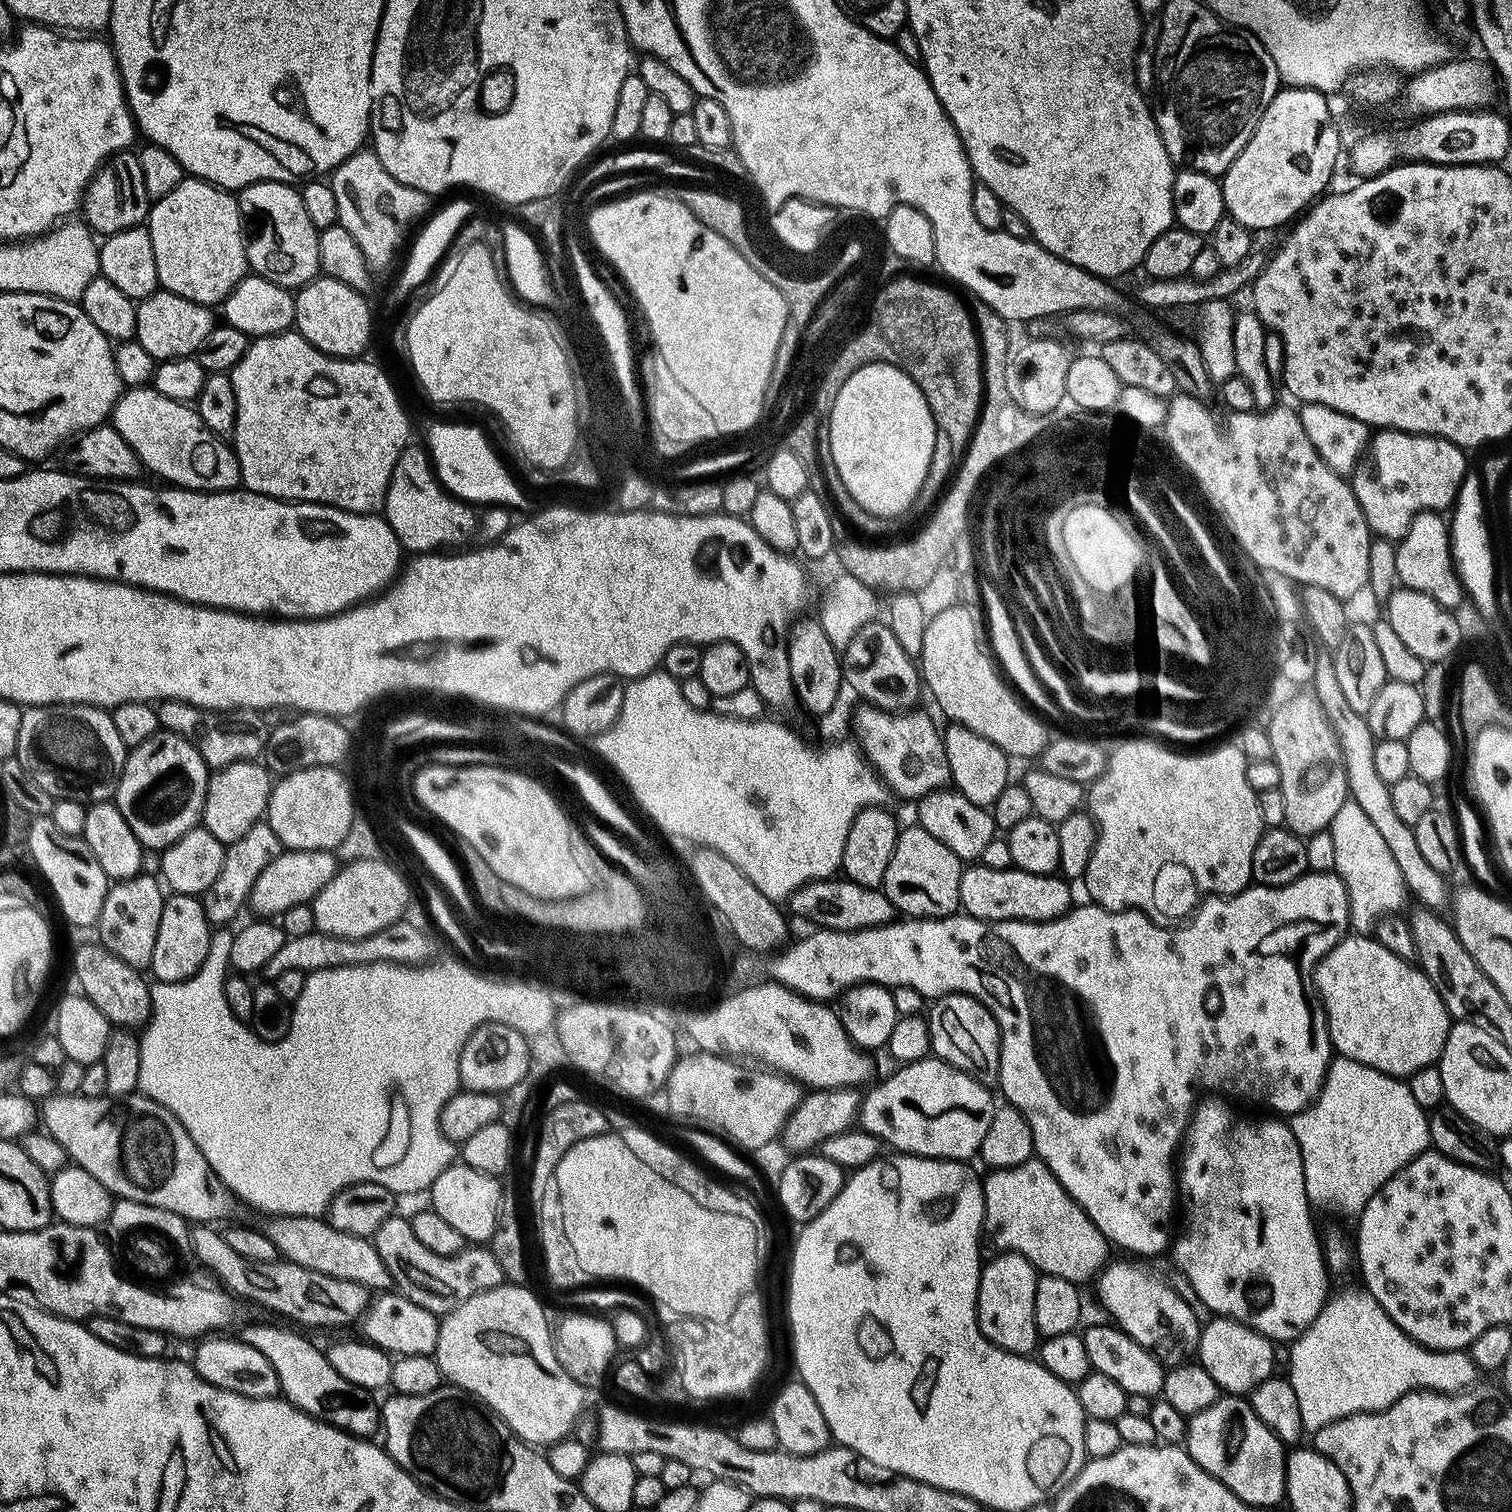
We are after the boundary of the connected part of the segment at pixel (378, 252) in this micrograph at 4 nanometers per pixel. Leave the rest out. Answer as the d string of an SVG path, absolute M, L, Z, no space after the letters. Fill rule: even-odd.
M361 150L346 158L346 162L339 164L331 173L330 183L334 198L338 198L338 222L350 230L354 242L362 246L362 254L373 270L386 267L395 258L396 251L405 247L413 231L412 223L420 219L423 221L430 212L429 193L398 182L398 178L382 166L376 153L371 150Z

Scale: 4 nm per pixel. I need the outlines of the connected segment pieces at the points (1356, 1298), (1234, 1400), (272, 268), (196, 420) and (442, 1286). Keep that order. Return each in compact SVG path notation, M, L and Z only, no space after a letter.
M1368 1291L1340 1292L1331 1297L1312 1325L1291 1341L1286 1379L1294 1386L1305 1429L1315 1430L1359 1412L1382 1412L1411 1392L1463 1392L1477 1383L1478 1369L1467 1351L1430 1350L1410 1338L1378 1306Z
M1224 1394L1214 1402L1214 1406L1206 1406L1198 1414L1187 1417L1188 1438L1186 1451L1188 1457L1206 1474L1218 1478L1218 1482L1226 1485L1231 1492L1238 1494L1242 1502L1268 1510L1275 1504L1283 1505L1286 1500L1286 1466L1288 1465L1288 1452L1286 1445L1276 1435L1258 1414L1254 1414L1251 1403L1240 1394Z
M260 180L239 189L241 217L256 223L256 233L247 241L248 266L255 275L289 290L299 290L321 275L318 258L319 231L302 206L300 188L277 180Z
M152 387L128 388L121 395L114 406L110 417L112 427L122 434L122 438L138 454L141 465L148 468L156 476L161 476L161 481L178 488L189 488L191 492L230 492L241 487L240 467L236 461L236 453L228 448L221 437L216 436L202 422L195 407L179 404L170 398L162 398L162 394L155 392Z
M400 1214L386 1218L386 1222L382 1222L382 1226L378 1226L378 1230L370 1239L372 1245L378 1250L378 1258L382 1258L382 1262L386 1262L386 1270L390 1270L390 1278L395 1291L399 1292L401 1296L410 1298L410 1302L422 1306L422 1310L430 1310L438 1318L443 1318L448 1312L455 1310L460 1303L466 1302L468 1298L473 1298L479 1292L488 1291L505 1283L502 1266L498 1266L498 1258L494 1258L491 1247L466 1246L457 1256L439 1256L426 1250L426 1246L422 1246L422 1242L418 1242L414 1230L410 1230L410 1219L402 1218Z

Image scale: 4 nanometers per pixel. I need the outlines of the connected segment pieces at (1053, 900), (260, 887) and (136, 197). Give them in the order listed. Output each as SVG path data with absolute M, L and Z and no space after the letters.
M981 862L964 868L960 883L960 908L979 920L1057 920L1073 907L1073 885L1059 875L1039 876L1015 866L988 869Z
M291 849L281 851L280 856L274 858L274 862L270 862L270 866L266 866L266 870L262 870L262 874L258 874L258 882L254 882L254 886L248 895L250 908L256 911L255 915L257 917L280 918L294 906L299 904L311 905L312 899L336 877L338 871L336 855L335 851L324 851L322 849Z
M125 150L117 152L110 160L104 161L92 175L88 189L84 191L82 201L83 223L93 233L107 238L127 228L143 225L148 219L150 201L146 194L146 185L142 178L142 166L138 166L136 152Z

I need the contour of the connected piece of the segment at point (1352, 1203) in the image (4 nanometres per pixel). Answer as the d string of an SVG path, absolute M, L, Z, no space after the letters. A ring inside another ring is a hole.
M1333 1059L1316 1099L1290 1120L1292 1133L1294 1138L1298 1138L1298 1146L1302 1150L1308 1203L1317 1209L1345 1212L1355 1217L1366 1206L1366 1202L1374 1198L1376 1191L1390 1182L1394 1174L1398 1174L1398 1170L1429 1151L1428 1118L1429 1113L1420 1108L1418 1102L1414 1102L1403 1079L1387 1076L1353 1060Z

